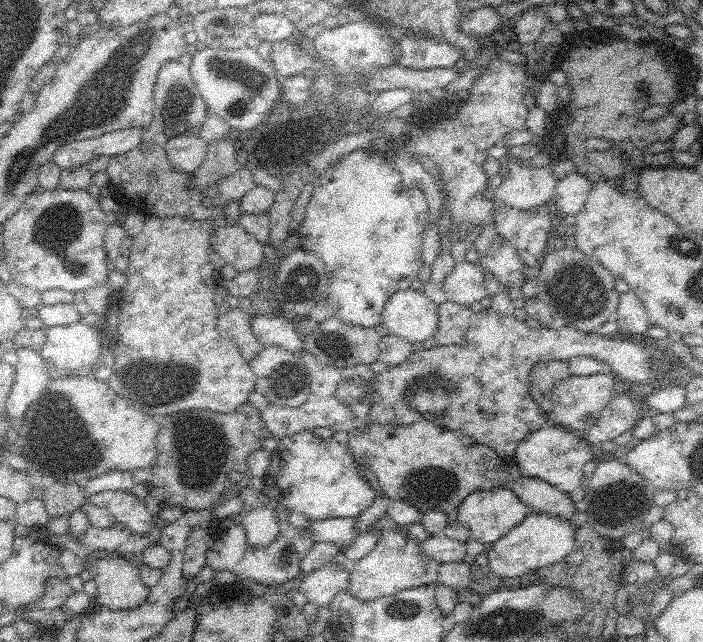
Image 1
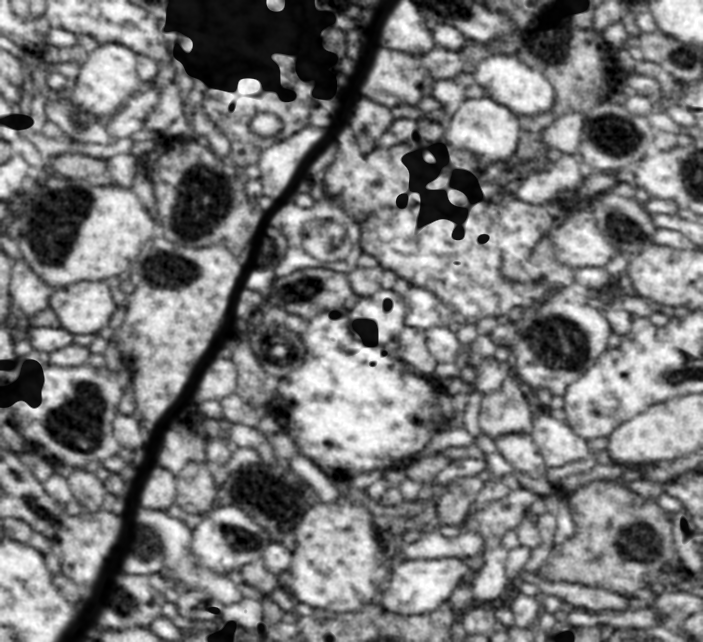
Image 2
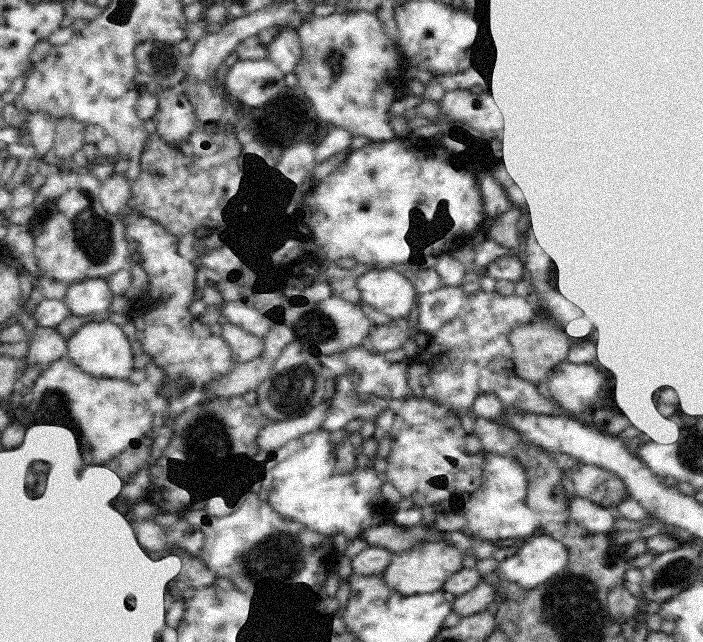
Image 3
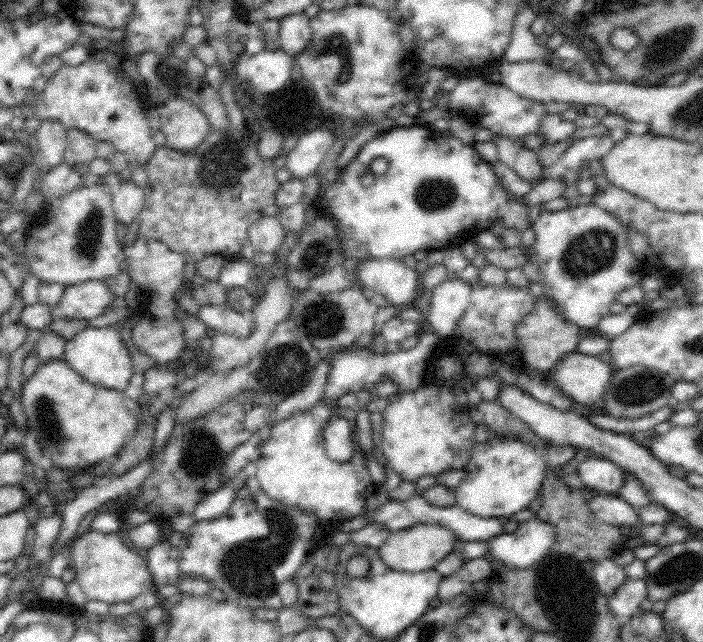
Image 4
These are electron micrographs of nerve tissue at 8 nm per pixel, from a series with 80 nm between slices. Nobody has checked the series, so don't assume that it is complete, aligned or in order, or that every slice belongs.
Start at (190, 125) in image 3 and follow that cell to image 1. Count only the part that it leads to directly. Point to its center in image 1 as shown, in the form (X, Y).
(187, 153)

